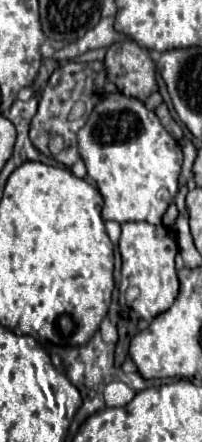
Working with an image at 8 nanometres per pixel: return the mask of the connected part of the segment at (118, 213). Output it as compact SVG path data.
M122 93L104 97L78 131L78 151L88 169L88 177L104 197L104 219L160 225L164 211L178 191L182 149L160 125L154 111L148 111L142 101Z

